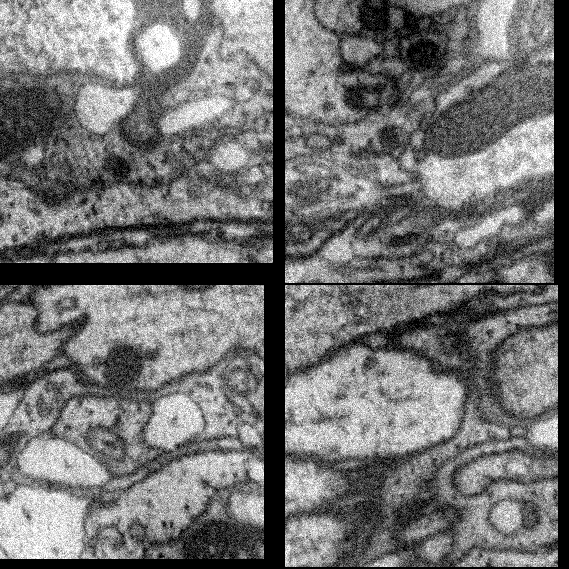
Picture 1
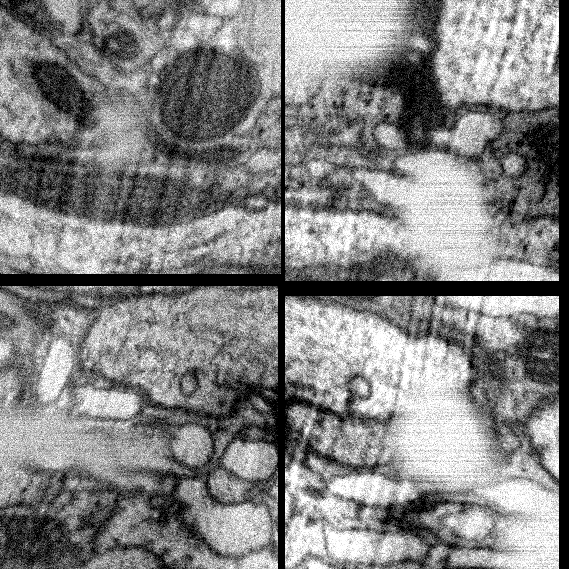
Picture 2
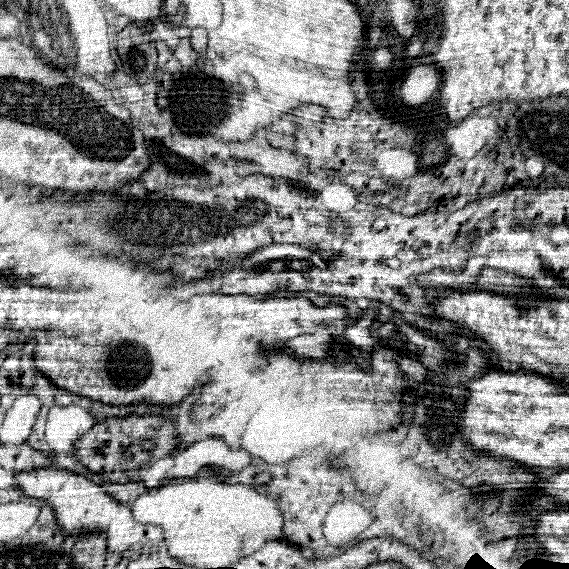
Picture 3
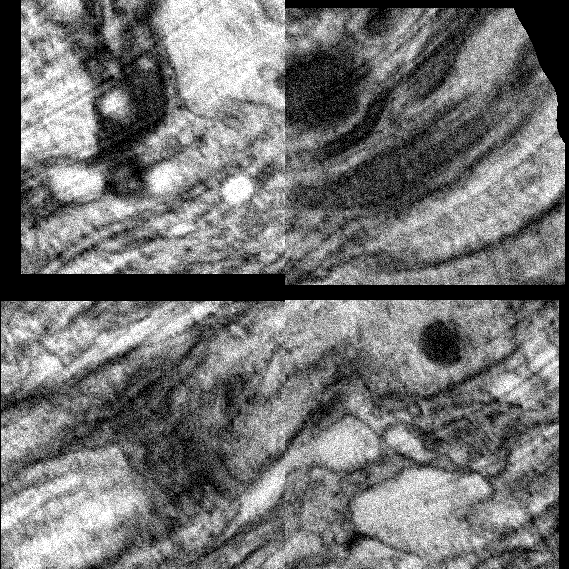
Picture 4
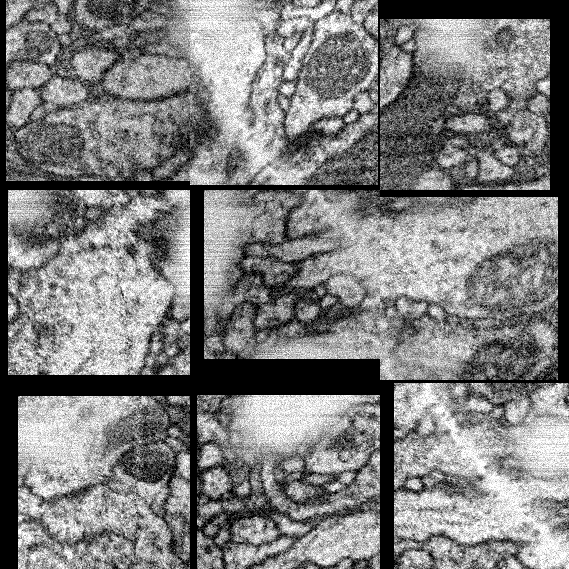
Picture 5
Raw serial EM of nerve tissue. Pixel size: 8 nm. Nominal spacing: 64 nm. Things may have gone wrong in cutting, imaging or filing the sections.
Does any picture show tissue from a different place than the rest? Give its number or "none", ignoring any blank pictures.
5

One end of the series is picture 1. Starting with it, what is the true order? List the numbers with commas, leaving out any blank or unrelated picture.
1, 3, 4, 2

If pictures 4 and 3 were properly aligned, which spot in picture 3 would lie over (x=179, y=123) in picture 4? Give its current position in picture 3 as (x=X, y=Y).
(x=365, y=123)

